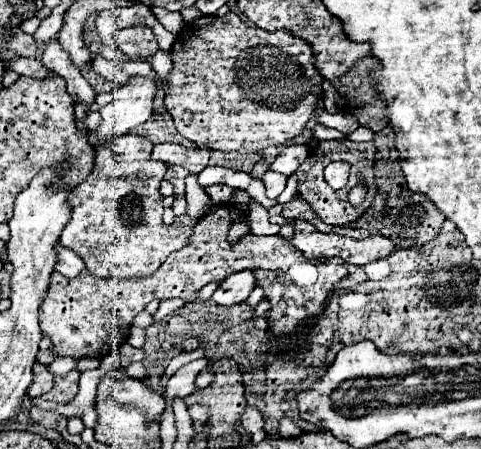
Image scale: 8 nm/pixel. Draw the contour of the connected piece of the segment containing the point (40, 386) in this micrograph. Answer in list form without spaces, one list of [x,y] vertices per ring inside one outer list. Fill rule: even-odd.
[[[36,362],[34,364],[34,382],[30,384],[30,390],[28,390],[28,396],[30,398],[38,398],[42,396],[44,392],[48,392],[52,388],[52,372],[48,370],[46,364],[40,364]]]

